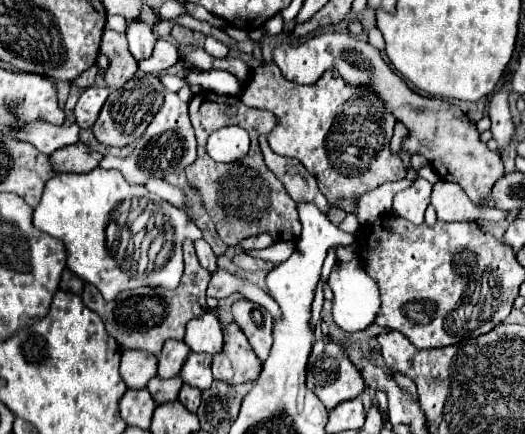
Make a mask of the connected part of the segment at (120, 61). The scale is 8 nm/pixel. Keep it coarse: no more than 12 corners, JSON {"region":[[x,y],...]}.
{"region":[[105,31],[101,51],[109,57],[105,81],[121,87],[137,63],[127,49],[127,37]]}

